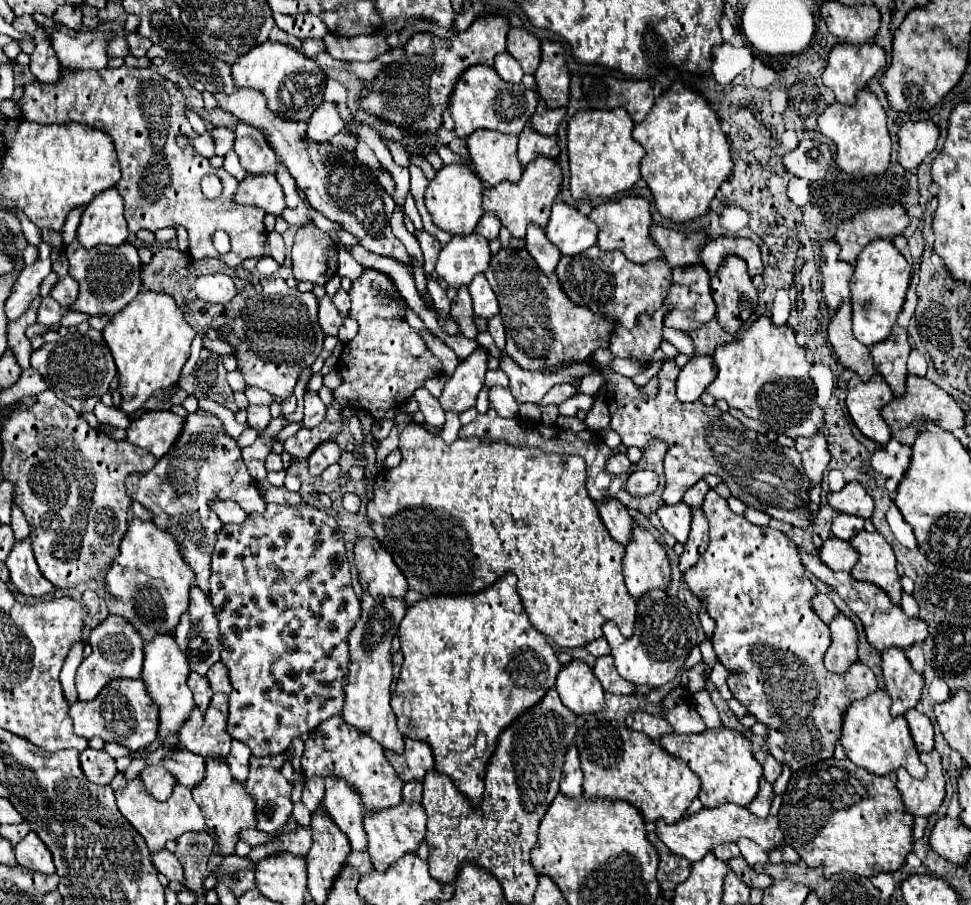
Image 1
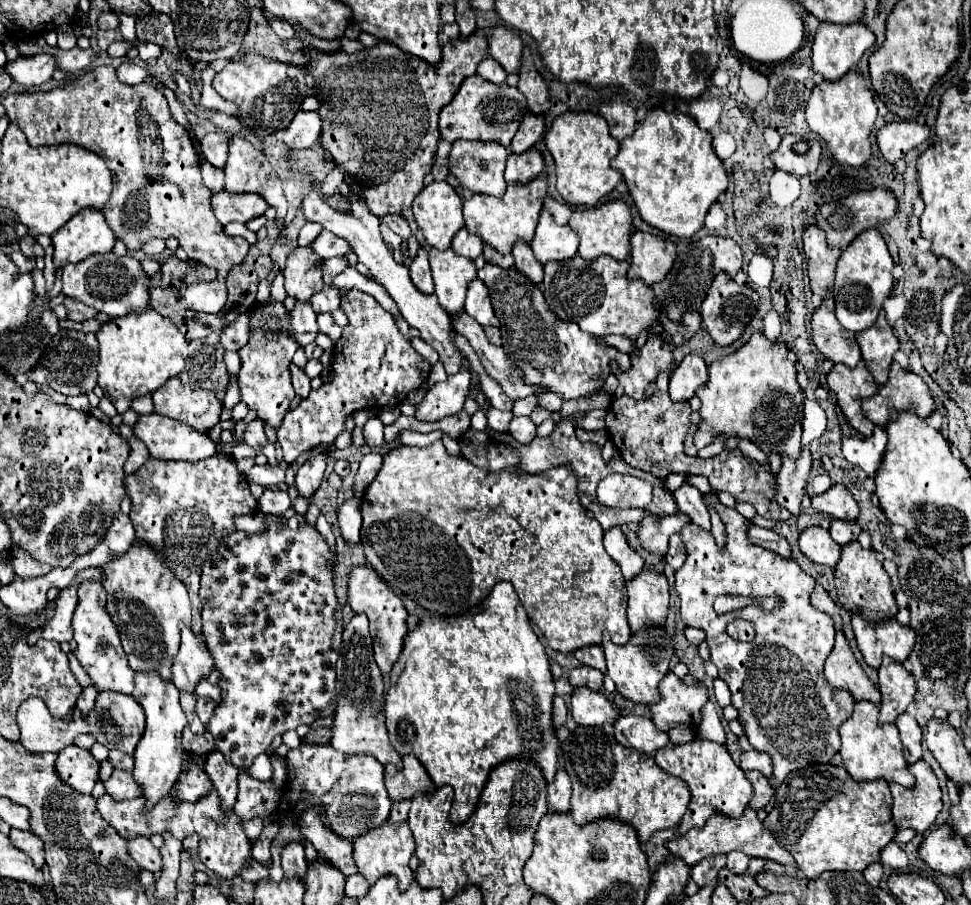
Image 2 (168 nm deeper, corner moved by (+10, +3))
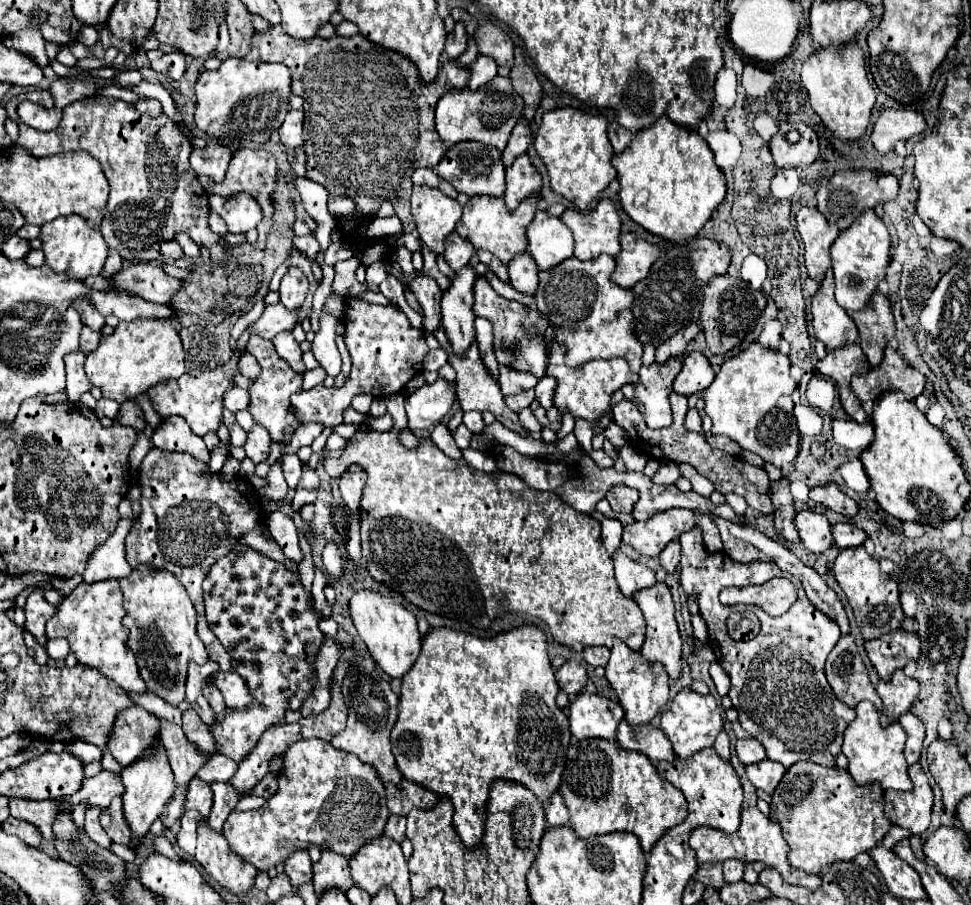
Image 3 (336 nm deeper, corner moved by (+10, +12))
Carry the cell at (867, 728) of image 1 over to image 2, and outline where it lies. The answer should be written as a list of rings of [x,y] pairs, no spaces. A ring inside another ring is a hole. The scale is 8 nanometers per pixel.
[[[856,702],[854,714],[840,726],[842,738],[842,760],[848,774],[854,782],[868,782],[876,778],[884,778],[886,782],[896,782],[904,788],[914,786],[914,776],[908,772],[908,764],[904,760],[904,748],[898,736],[896,724],[880,724],[878,722],[878,706],[872,702]]]

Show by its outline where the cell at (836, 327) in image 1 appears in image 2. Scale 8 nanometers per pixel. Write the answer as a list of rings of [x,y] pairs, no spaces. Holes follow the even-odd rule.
[[[828,292],[822,306],[812,316],[812,342],[816,350],[832,360],[842,362],[846,366],[856,366],[860,362],[860,348],[854,334],[836,320],[834,314],[834,298]]]

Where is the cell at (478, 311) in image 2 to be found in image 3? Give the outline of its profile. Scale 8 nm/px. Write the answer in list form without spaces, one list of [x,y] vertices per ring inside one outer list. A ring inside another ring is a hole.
[[[480,275],[474,285],[474,313],[478,317],[486,317],[494,325],[494,351],[496,351],[498,363],[510,365],[518,371],[528,371],[538,379],[544,377],[546,353],[548,353],[548,345],[544,341],[544,331],[546,331],[548,323],[538,315],[538,311],[532,311],[518,301],[504,299],[502,295],[498,295],[492,289],[488,279],[484,275]],[[524,331],[530,331],[530,335],[524,337]]]

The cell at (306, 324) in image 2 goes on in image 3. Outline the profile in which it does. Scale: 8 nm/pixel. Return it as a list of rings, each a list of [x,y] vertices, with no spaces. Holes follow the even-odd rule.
[[[282,303],[268,305],[262,317],[252,325],[252,331],[264,339],[274,339],[282,331],[292,331],[298,325],[298,311],[290,313]]]

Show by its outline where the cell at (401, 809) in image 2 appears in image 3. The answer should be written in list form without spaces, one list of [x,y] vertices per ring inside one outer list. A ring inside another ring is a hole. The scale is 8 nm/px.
[[[390,817],[384,833],[390,835],[394,841],[402,843],[402,839],[406,837],[406,817]]]

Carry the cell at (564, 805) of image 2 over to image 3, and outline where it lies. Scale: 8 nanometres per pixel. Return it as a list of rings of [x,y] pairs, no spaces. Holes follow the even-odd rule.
[[[560,791],[550,795],[550,801],[544,801],[544,811],[546,811],[546,821],[548,825],[566,825],[568,823],[568,809],[564,805],[564,797]]]

